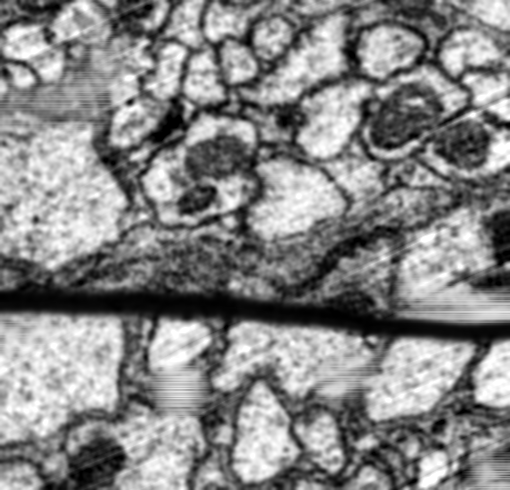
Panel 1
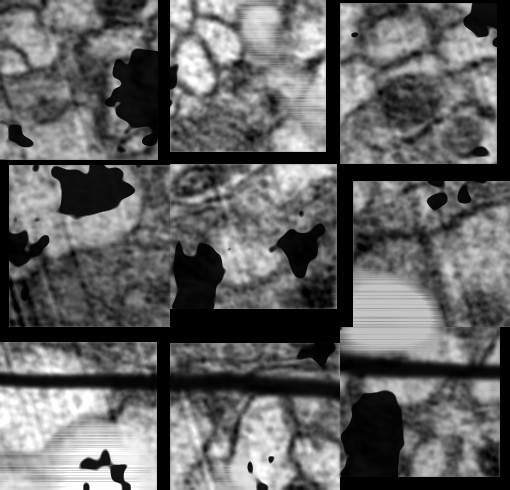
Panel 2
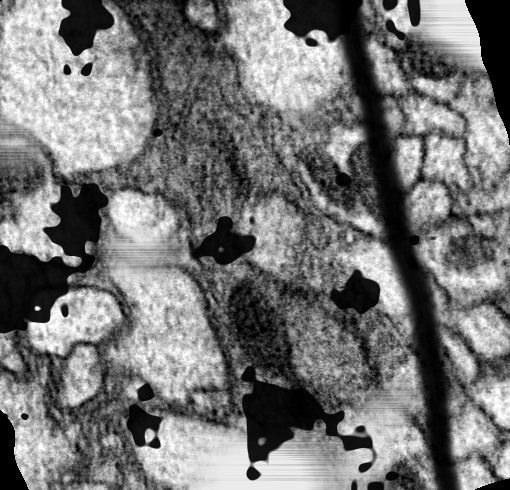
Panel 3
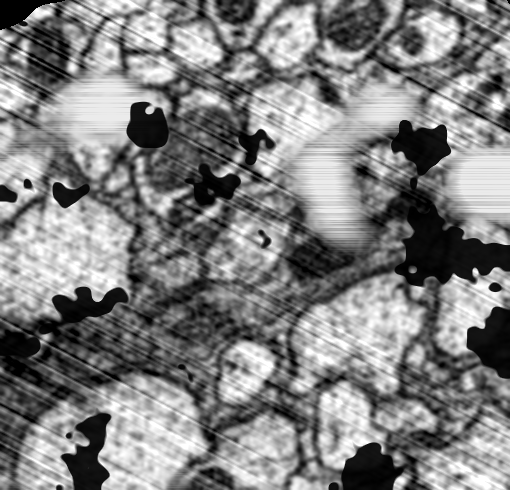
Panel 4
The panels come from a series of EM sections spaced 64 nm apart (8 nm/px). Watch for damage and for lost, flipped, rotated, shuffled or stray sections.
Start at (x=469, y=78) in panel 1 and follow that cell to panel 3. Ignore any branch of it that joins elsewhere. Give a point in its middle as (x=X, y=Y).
(x=472, y=433)

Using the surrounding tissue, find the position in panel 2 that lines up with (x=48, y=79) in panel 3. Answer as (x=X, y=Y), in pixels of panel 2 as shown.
(x=17, y=393)

